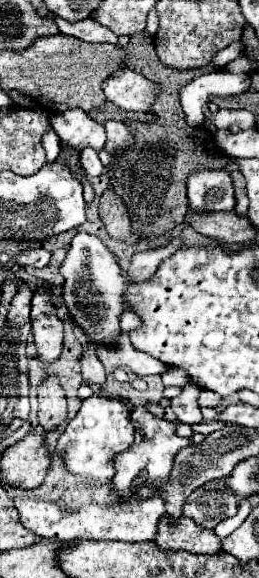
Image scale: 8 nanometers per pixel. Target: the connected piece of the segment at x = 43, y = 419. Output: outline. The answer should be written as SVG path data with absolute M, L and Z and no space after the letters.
M45 376L39 384L39 426L45 428L45 432L51 432L55 426L65 422L65 416L65 390L61 388L57 376Z

